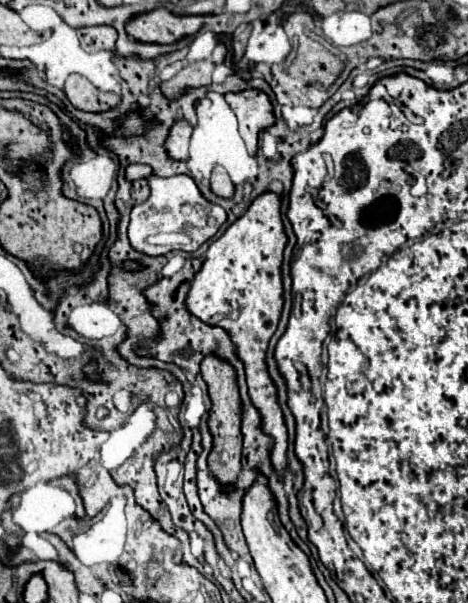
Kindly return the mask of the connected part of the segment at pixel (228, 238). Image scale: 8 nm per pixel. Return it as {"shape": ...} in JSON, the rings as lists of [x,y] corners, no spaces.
{"shape":[[[266,191],[266,195],[258,195],[248,211],[238,217],[220,239],[210,245],[202,263],[202,271],[198,271],[192,281],[186,307],[204,323],[220,325],[232,335],[232,341],[238,347],[238,355],[246,367],[250,399],[262,413],[262,431],[274,439],[272,463],[276,473],[282,477],[286,467],[288,431],[282,409],[278,405],[276,385],[266,365],[266,349],[270,337],[278,327],[284,305],[282,261],[288,237],[282,225],[280,207],[282,195],[272,191]]]}

